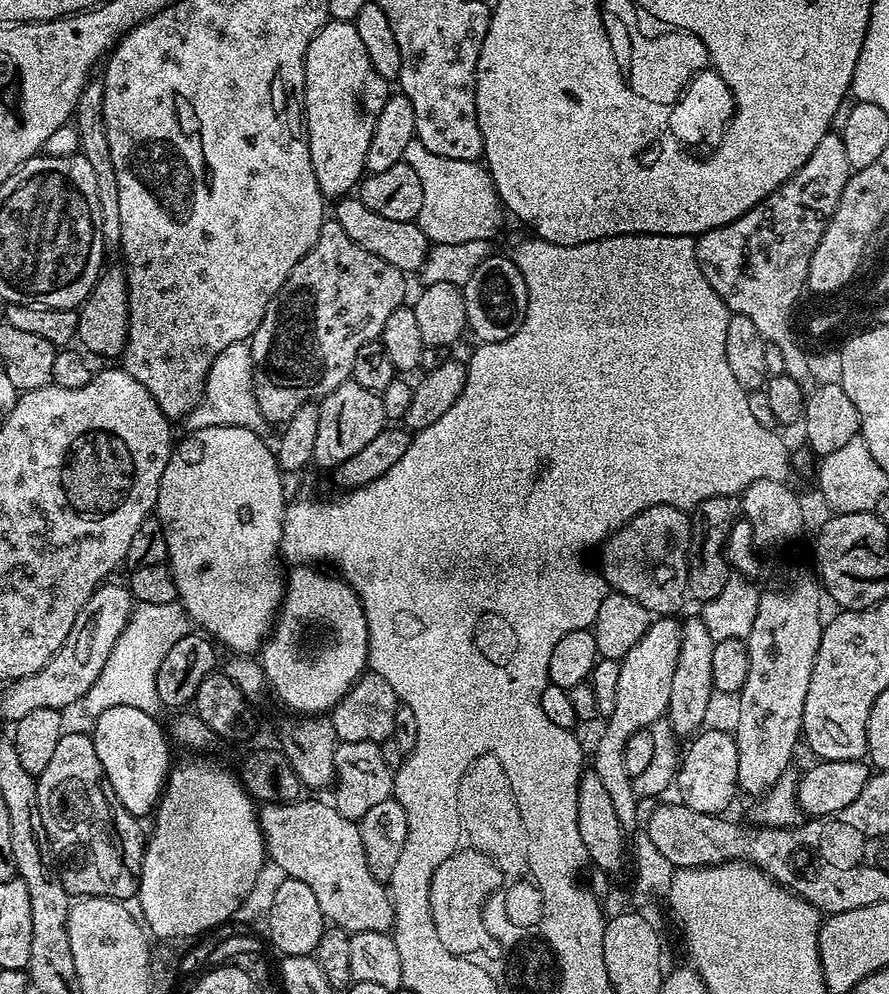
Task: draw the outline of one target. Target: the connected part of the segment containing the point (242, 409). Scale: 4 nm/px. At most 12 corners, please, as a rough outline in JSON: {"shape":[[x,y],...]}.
{"shape":[[226,346],[186,417],[195,430],[263,433],[252,389],[252,349]]}

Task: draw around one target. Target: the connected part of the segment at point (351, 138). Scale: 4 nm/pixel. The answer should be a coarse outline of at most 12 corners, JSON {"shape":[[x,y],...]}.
{"shape":[[329,19],[304,59],[320,193],[359,185],[389,81],[355,23]]}

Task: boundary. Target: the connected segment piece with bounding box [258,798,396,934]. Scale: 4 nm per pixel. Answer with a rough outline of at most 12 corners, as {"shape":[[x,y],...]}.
{"shape":[[265,803],[267,859],[329,925],[395,925],[357,821],[331,803]]}

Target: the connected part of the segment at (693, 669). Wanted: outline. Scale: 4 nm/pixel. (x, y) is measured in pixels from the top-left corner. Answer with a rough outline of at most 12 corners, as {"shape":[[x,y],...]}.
{"shape":[[683,621],[666,719],[680,738],[705,727],[712,704],[710,638]]}

